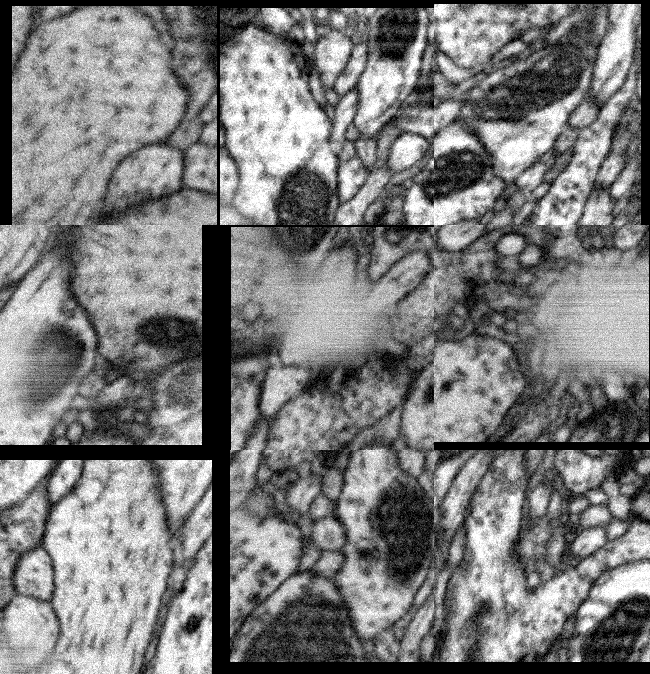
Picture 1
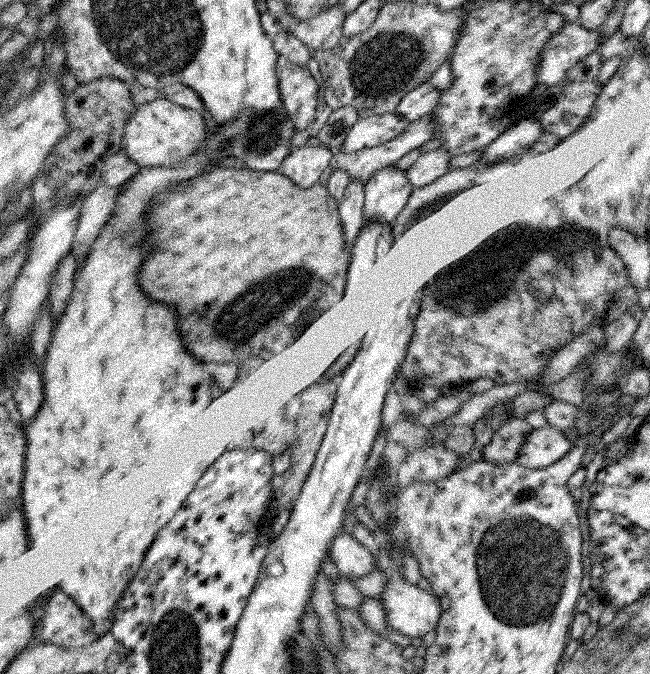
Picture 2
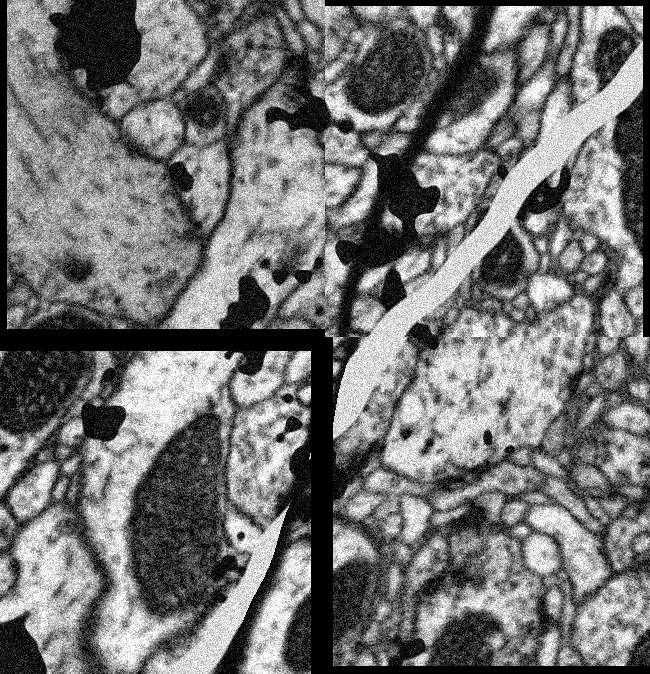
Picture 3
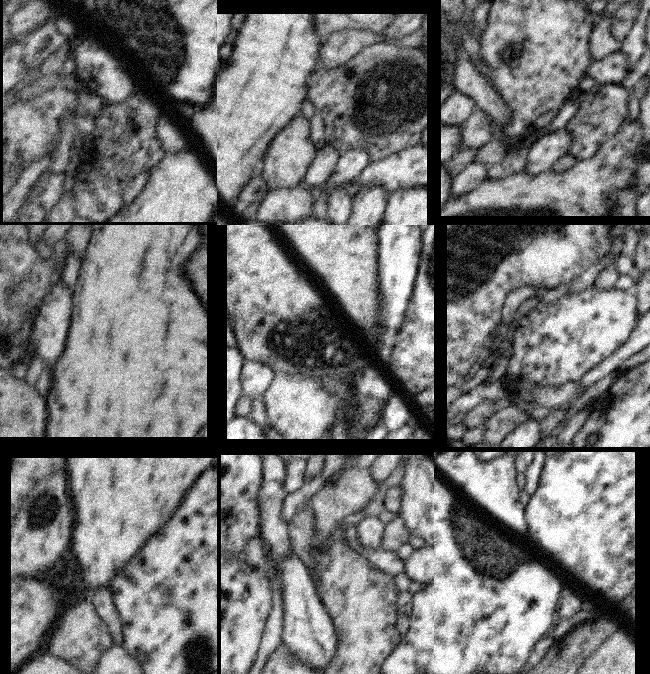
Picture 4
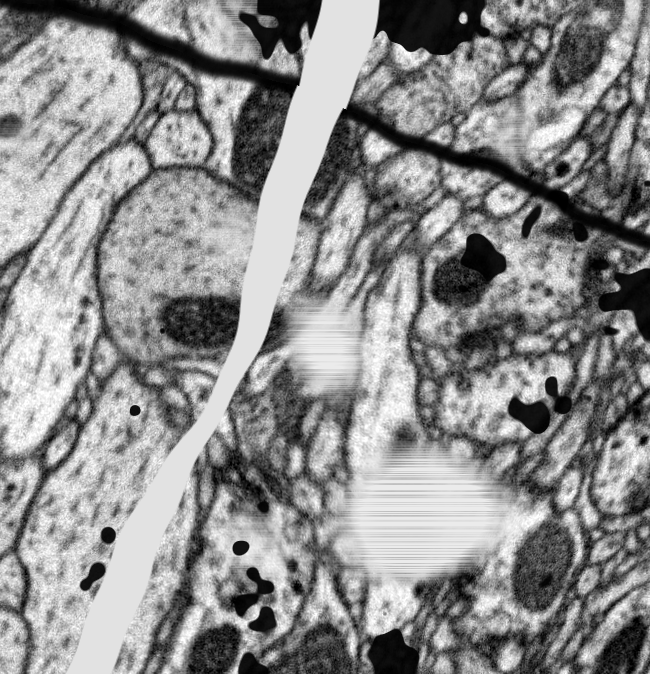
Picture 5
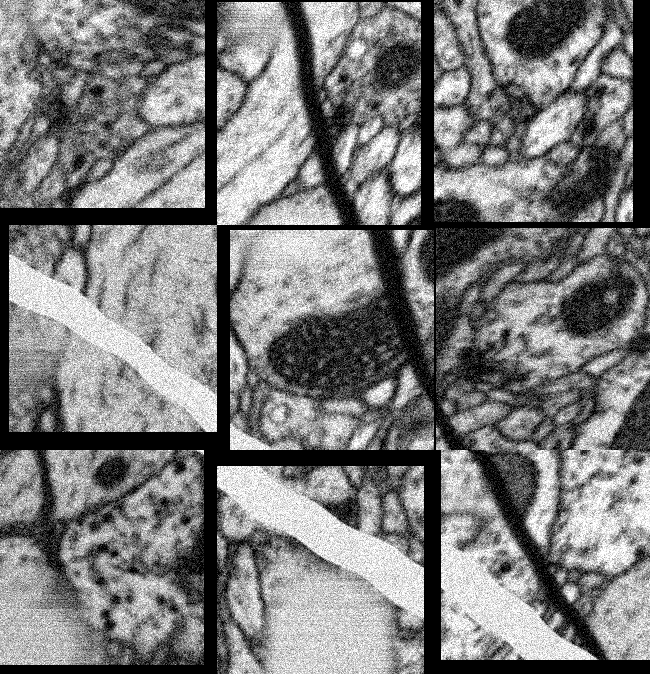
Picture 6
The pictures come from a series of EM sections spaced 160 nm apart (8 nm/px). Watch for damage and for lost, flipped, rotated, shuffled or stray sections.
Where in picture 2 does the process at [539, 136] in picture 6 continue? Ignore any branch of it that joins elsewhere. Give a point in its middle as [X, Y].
[514, 143]

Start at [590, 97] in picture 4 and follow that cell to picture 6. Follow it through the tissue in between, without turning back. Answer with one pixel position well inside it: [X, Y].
[609, 98]

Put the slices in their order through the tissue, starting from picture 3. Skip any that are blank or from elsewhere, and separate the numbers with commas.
3, 1, 5, 2, 4, 6

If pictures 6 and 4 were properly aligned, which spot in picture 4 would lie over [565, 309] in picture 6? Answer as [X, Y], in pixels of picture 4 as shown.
[563, 320]

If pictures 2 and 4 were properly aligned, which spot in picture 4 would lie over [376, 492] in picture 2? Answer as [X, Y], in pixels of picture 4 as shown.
[388, 473]

